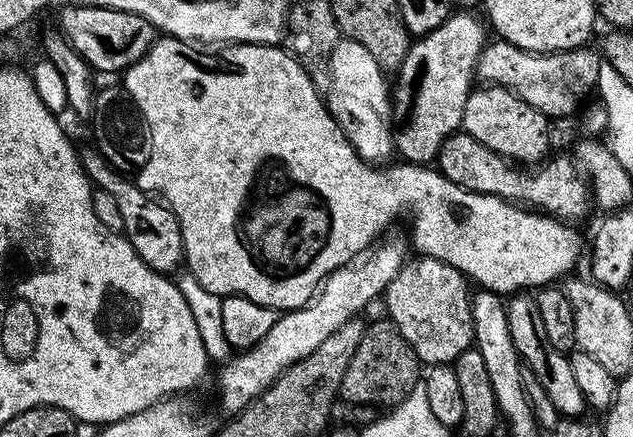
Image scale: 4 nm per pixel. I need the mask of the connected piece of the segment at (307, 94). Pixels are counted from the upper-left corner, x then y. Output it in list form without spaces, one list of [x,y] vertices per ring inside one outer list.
[[[160,36],[142,59],[126,69],[121,80],[124,81],[122,84],[138,109],[151,138],[151,154],[145,167],[139,169],[137,183],[145,192],[162,199],[167,208],[173,211],[181,227],[186,272],[192,273],[197,283],[205,287],[205,291],[213,291],[222,298],[244,296],[253,303],[278,311],[302,309],[319,292],[323,280],[334,269],[349,263],[353,255],[375,244],[392,228],[391,221],[405,216],[406,213],[411,213],[409,241],[416,254],[441,259],[457,267],[457,271],[461,271],[464,277],[474,284],[476,281],[476,286],[485,288],[490,293],[514,295],[520,291],[535,291],[566,278],[574,270],[571,268],[578,263],[579,252],[582,249],[584,252],[585,249],[585,241],[579,238],[579,233],[575,230],[578,228],[574,224],[560,221],[557,217],[524,207],[514,201],[507,201],[504,197],[474,193],[465,187],[457,187],[457,183],[445,179],[435,167],[410,163],[391,163],[386,167],[376,167],[372,162],[359,157],[353,143],[349,143],[349,139],[328,111],[320,90],[315,88],[307,72],[296,63],[286,48],[279,45],[227,45],[224,53],[202,53],[199,49],[202,48],[196,47],[190,41]]]

